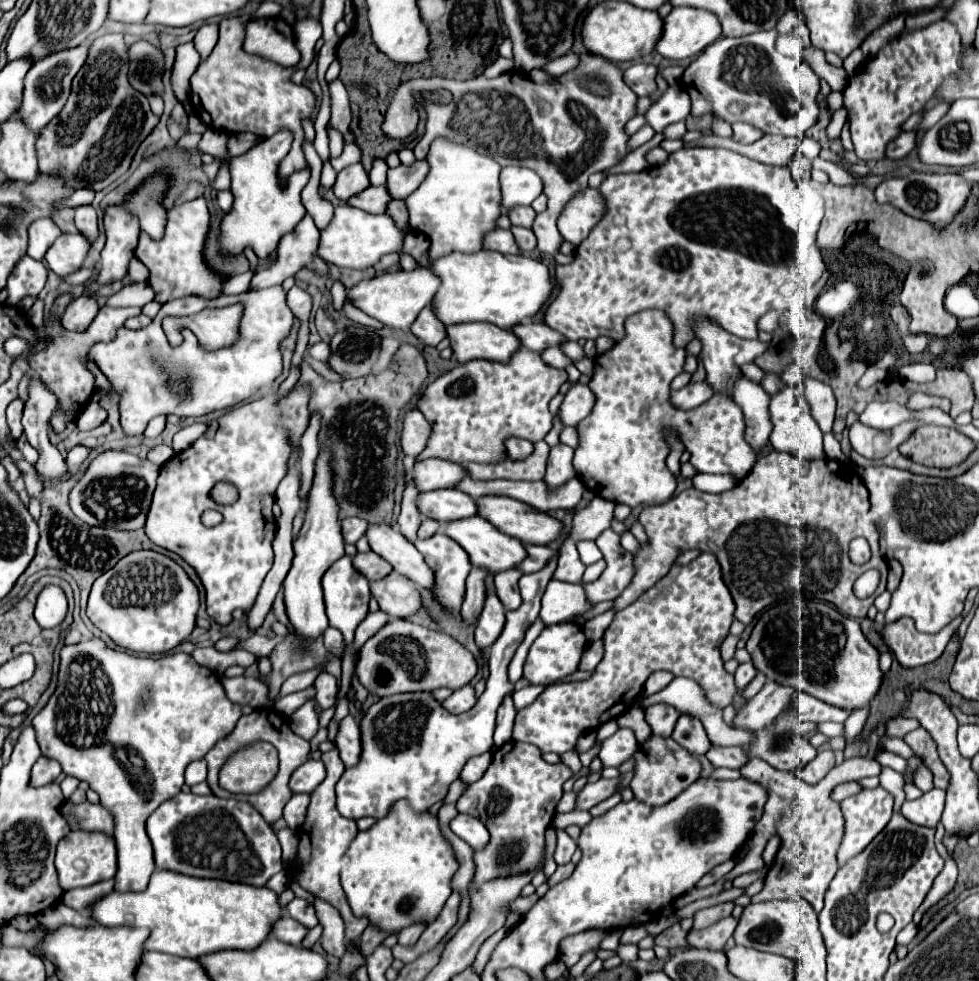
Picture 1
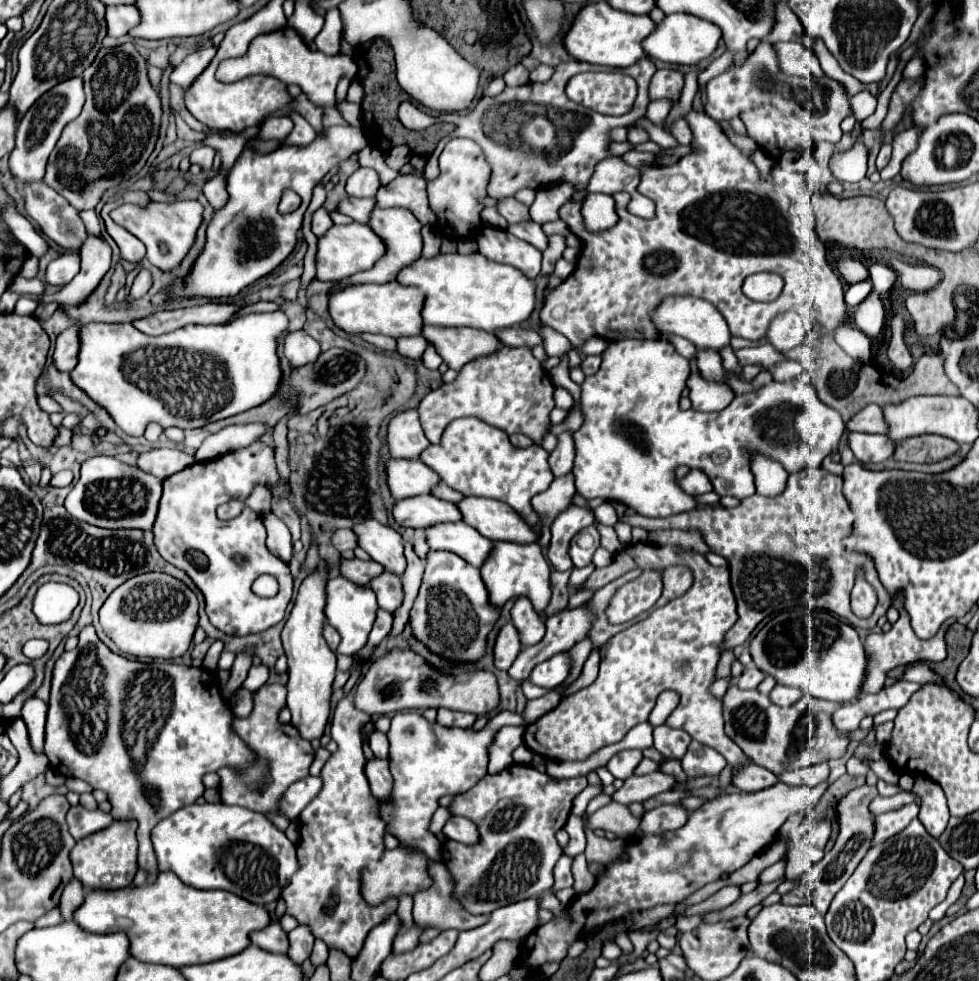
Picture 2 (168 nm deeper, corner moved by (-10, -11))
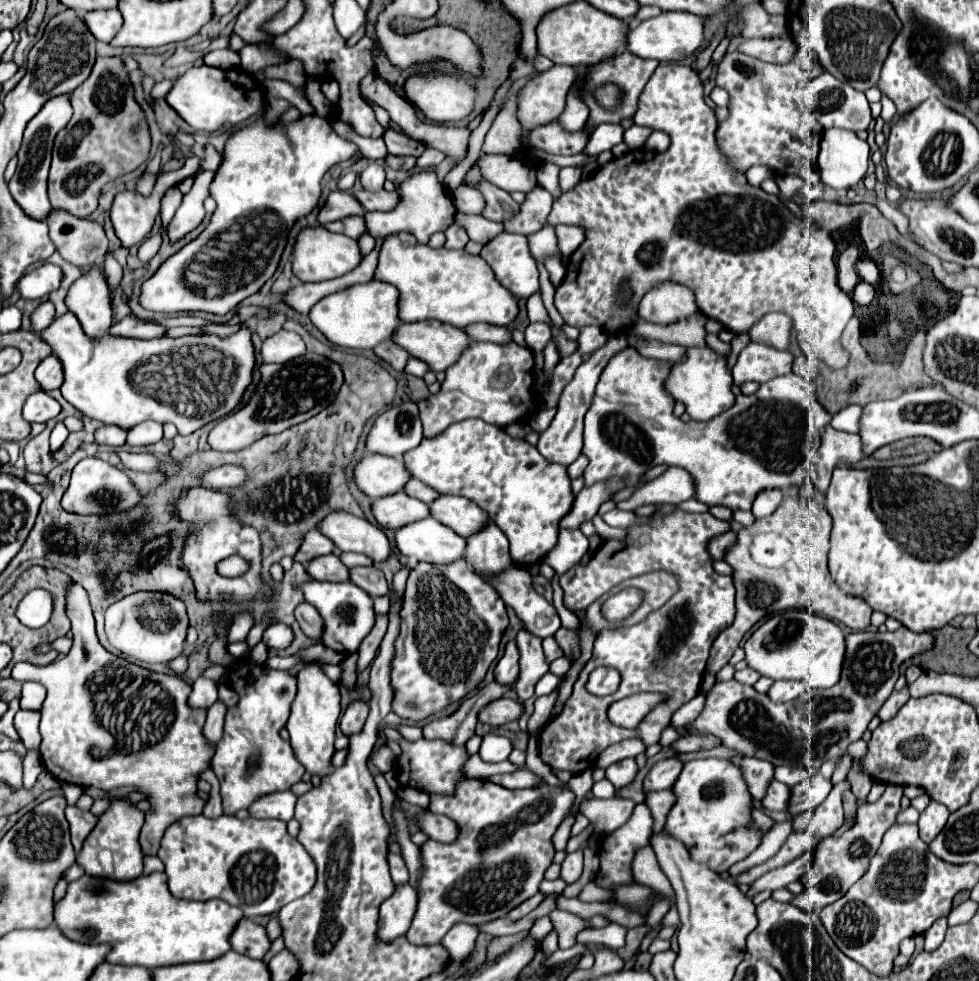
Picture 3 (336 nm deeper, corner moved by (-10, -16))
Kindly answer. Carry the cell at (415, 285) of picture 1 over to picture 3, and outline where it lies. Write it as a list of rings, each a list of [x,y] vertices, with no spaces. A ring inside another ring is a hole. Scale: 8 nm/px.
[[[371,280],[367,284],[355,284],[341,292],[333,292],[321,298],[309,312],[309,320],[323,332],[323,336],[345,348],[375,348],[379,342],[393,336],[401,324],[397,316],[397,288],[385,282]]]

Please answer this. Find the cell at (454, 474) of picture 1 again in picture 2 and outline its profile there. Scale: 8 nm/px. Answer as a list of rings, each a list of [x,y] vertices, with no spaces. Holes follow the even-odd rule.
[[[391,459],[387,463],[387,483],[395,499],[429,495],[439,485],[439,475],[419,459]]]

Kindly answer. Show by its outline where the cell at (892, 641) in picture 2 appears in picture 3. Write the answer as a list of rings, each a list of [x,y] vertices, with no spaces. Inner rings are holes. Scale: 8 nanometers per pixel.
[[[901,626],[897,632],[851,632],[845,636],[845,660],[841,668],[841,680],[823,690],[807,690],[793,702],[775,704],[767,694],[759,694],[753,686],[739,684],[737,680],[729,682],[715,682],[715,686],[709,690],[703,712],[687,726],[677,728],[679,736],[685,736],[689,728],[721,736],[723,746],[733,748],[745,756],[755,756],[761,760],[771,760],[773,766],[805,766],[809,770],[819,770],[819,766],[827,758],[841,756],[847,746],[863,736],[867,730],[871,718],[879,712],[883,702],[893,692],[893,686],[899,678],[899,666],[903,660],[911,658],[917,652],[923,652],[925,648],[931,648],[933,636],[929,634],[915,634],[909,628]]]

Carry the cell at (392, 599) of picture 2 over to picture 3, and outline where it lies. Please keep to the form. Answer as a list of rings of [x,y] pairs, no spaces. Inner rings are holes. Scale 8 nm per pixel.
[[[361,566],[349,568],[349,580],[355,586],[359,586],[361,590],[365,590],[371,598],[389,594],[389,584],[385,582],[383,572],[379,568],[375,568],[375,566],[369,566],[369,568],[361,568]]]

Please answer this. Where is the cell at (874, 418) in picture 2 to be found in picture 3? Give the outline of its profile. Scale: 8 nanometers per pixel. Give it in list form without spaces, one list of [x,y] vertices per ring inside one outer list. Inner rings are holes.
[[[845,406],[831,418],[831,426],[843,432],[859,432],[859,418],[861,418],[861,406]]]

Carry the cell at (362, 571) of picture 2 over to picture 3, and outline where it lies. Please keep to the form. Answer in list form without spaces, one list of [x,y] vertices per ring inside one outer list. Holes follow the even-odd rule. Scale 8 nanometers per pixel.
[[[335,554],[317,556],[307,564],[307,574],[313,580],[329,580],[329,582],[347,582],[349,580],[349,568],[341,564],[341,560]]]

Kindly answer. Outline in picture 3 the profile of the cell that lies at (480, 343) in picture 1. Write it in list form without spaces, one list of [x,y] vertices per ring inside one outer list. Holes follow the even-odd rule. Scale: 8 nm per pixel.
[[[421,320],[421,322],[413,322],[413,324],[399,324],[397,330],[393,332],[391,340],[397,346],[401,346],[403,350],[407,350],[409,356],[429,364],[429,368],[433,372],[441,372],[441,370],[449,368],[449,364],[453,364],[457,360],[457,356],[461,356],[465,346],[469,346],[469,342],[471,342],[469,336],[465,336],[465,330],[439,322],[439,320]]]

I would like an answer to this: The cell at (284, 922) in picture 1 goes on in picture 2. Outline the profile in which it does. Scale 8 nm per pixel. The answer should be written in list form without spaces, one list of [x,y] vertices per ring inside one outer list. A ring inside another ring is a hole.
[[[273,921],[269,927],[265,927],[261,931],[255,931],[253,943],[271,953],[287,953],[289,951],[289,937],[281,929],[279,921]]]

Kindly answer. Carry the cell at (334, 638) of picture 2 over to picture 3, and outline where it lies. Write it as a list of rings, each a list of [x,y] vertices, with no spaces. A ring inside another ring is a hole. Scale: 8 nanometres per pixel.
[[[301,602],[297,608],[295,608],[295,618],[303,630],[305,636],[309,638],[315,638],[315,640],[321,640],[321,632],[323,632],[323,620],[319,616],[319,612],[307,604],[307,602]]]

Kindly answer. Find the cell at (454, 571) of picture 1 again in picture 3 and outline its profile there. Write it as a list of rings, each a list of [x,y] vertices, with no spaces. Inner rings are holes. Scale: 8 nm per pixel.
[[[455,560],[451,564],[419,562],[415,568],[411,568],[399,616],[405,626],[405,634],[403,646],[401,634],[395,640],[395,656],[391,660],[393,712],[413,724],[419,724],[431,714],[441,712],[481,684],[491,662],[497,658],[501,636],[509,624],[505,604],[499,600],[497,592],[483,582],[465,560]]]

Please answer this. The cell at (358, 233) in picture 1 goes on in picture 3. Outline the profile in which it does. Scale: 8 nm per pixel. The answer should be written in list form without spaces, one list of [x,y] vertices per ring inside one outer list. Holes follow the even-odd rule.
[[[311,226],[311,228],[303,228],[295,238],[291,270],[301,282],[323,282],[351,272],[353,268],[359,266],[359,262],[361,262],[361,254],[359,254],[359,244],[355,240],[329,232],[323,226]]]

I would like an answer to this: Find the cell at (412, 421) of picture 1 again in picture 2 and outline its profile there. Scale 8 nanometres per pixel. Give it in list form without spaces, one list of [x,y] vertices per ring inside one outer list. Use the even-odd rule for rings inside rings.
[[[415,409],[401,411],[391,419],[387,431],[387,445],[393,459],[419,459],[421,451],[431,445],[421,429]]]

